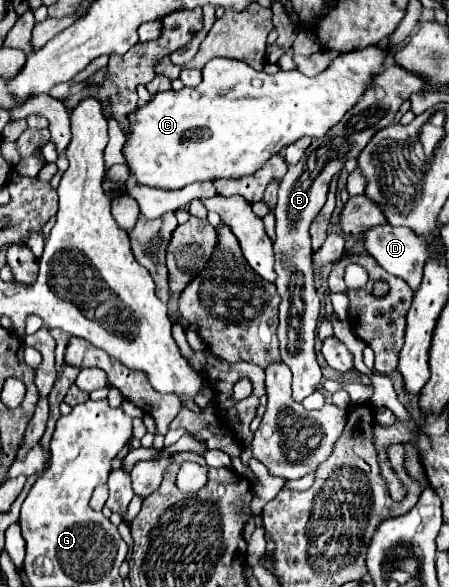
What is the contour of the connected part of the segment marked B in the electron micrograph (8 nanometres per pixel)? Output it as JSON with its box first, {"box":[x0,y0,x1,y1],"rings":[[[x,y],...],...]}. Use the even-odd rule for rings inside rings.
{"box":[274,61,428,401],"rings":[[[394,61],[374,77],[372,85],[366,89],[362,99],[344,115],[344,119],[330,129],[328,137],[314,139],[312,145],[304,151],[296,165],[288,165],[286,177],[280,181],[278,203],[274,207],[276,215],[276,241],[274,241],[274,257],[276,257],[276,289],[282,297],[280,303],[280,323],[278,323],[278,339],[280,339],[280,355],[282,361],[292,371],[292,397],[294,401],[304,401],[310,393],[314,393],[320,385],[322,373],[316,361],[314,339],[316,325],[320,315],[320,299],[314,287],[314,269],[312,269],[312,247],[310,247],[310,225],[326,203],[328,183],[348,159],[356,159],[358,153],[366,147],[372,135],[394,123],[394,115],[400,109],[402,101],[414,93],[426,91],[428,81],[420,75],[398,67]]]}

